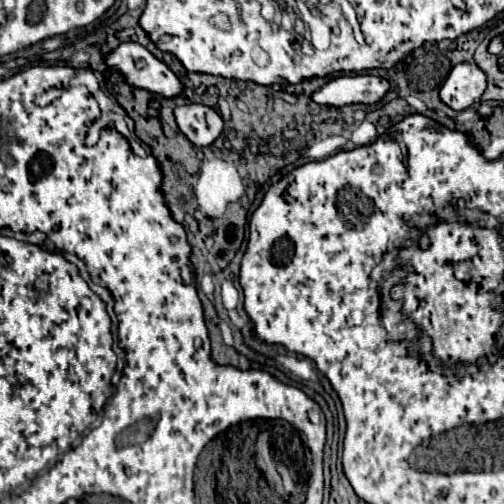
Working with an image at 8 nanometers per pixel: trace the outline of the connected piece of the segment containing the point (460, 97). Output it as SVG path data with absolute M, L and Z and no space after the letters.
M474 62L459 63L441 87L441 101L455 111L463 111L481 99L485 87L486 75Z

